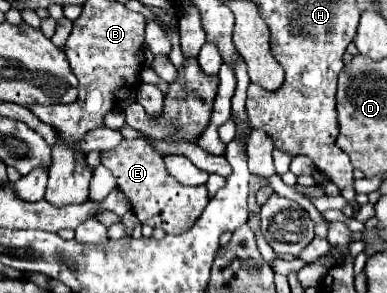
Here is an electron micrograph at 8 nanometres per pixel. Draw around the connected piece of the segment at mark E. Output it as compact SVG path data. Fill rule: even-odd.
M123 139L119 147L111 151L101 151L101 163L113 173L113 177L117 179L117 185L131 199L133 213L137 215L137 219L143 225L159 227L169 235L179 235L191 229L191 225L195 225L195 221L199 219L199 213L203 213L209 201L209 193L205 185L187 187L175 181L165 171L163 157L145 139L133 139L133 141Z

